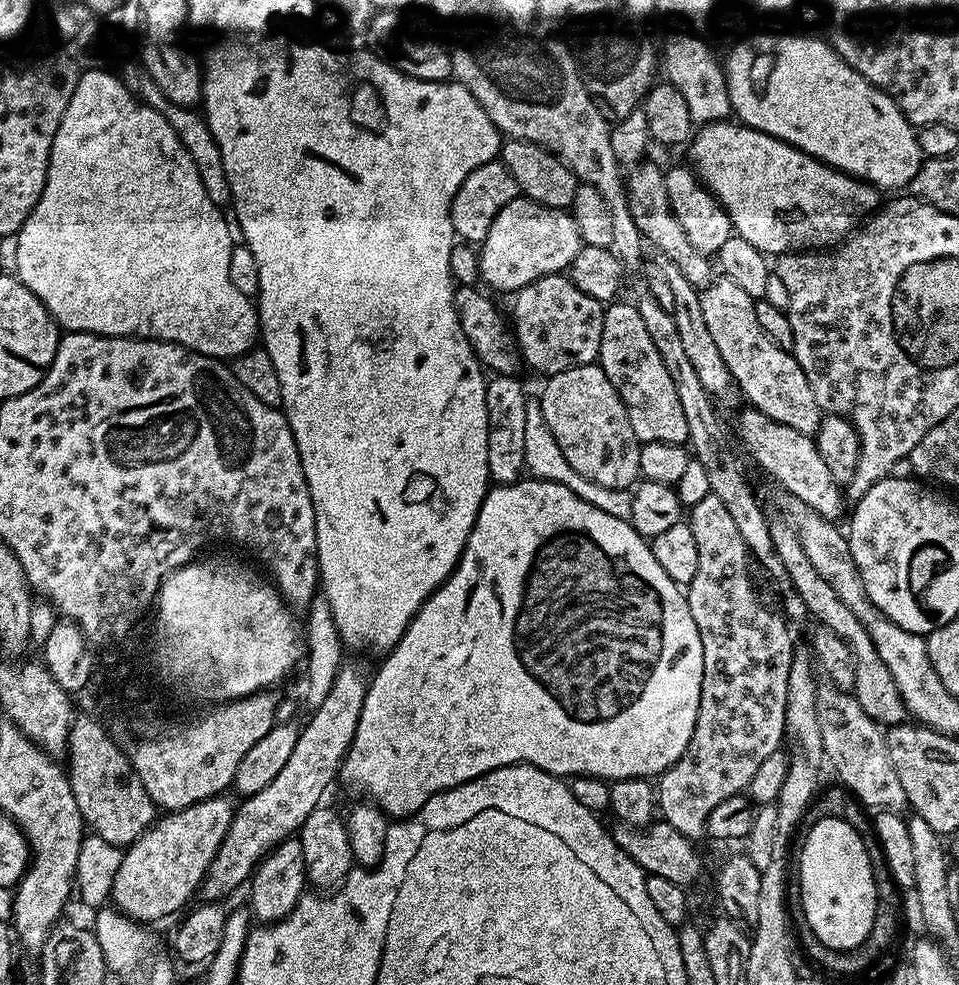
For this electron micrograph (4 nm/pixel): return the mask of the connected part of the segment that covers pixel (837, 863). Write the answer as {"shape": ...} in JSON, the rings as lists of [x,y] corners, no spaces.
{"shape":[[[838,818],[820,819],[813,828],[807,829],[808,837],[804,840],[804,849],[800,852],[800,908],[804,911],[804,920],[808,923],[807,931],[811,935],[819,938],[827,947],[832,947],[838,951],[848,951],[851,948],[857,948],[861,942],[870,934],[874,926],[875,904],[876,904],[876,877],[873,875],[868,851],[864,845],[864,839],[856,833],[854,826],[850,826],[845,820]]]}

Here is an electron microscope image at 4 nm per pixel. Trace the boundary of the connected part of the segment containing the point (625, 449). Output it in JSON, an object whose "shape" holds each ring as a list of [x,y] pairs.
{"shape":[[[599,363],[579,364],[570,370],[562,370],[547,377],[546,383],[548,385],[538,397],[538,403],[546,418],[546,426],[550,426],[550,434],[554,434],[554,442],[558,442],[558,446],[562,446],[562,454],[566,454],[566,462],[570,462],[570,466],[574,466],[582,478],[598,486],[631,489],[640,476],[641,443],[634,438],[622,398],[618,398],[614,386],[610,386],[610,378],[606,378]]]}

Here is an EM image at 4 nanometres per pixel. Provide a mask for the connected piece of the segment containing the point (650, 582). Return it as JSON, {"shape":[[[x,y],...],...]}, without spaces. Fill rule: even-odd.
{"shape":[[[521,478],[515,484],[496,486],[484,497],[482,506],[478,510],[478,518],[468,535],[468,541],[464,547],[464,553],[460,555],[460,560],[456,564],[456,569],[450,573],[447,580],[428,597],[428,600],[416,611],[416,616],[408,623],[408,629],[402,634],[402,638],[391,652],[383,657],[384,665],[376,672],[376,677],[371,677],[368,686],[368,697],[364,699],[364,705],[360,711],[360,728],[356,731],[356,737],[352,739],[352,744],[348,748],[348,753],[344,756],[344,765],[340,767],[339,779],[344,780],[348,788],[353,788],[356,792],[365,792],[367,799],[371,803],[377,804],[390,818],[407,818],[413,816],[431,796],[438,792],[445,792],[451,788],[462,786],[482,774],[486,774],[495,768],[504,768],[508,764],[533,764],[536,768],[546,770],[550,774],[561,778],[575,778],[578,776],[596,776],[605,782],[613,780],[625,780],[635,776],[645,778],[659,777],[661,772],[665,772],[686,750],[690,742],[690,734],[694,734],[694,722],[698,714],[698,702],[700,701],[700,691],[702,690],[702,638],[698,638],[698,626],[694,626],[694,618],[690,614],[688,597],[682,591],[681,585],[672,581],[666,570],[658,564],[658,559],[652,553],[652,545],[632,528],[628,520],[614,518],[614,514],[606,514],[598,510],[598,506],[590,506],[578,494],[566,490],[566,486],[555,484],[549,480],[537,480],[535,478]]]}

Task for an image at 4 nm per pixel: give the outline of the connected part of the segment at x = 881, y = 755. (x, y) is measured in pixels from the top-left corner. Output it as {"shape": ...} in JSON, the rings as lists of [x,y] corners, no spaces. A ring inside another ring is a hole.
{"shape":[[[828,677],[817,681],[815,702],[825,759],[832,764],[839,781],[867,809],[905,815],[909,811],[906,790],[890,760],[885,729],[864,712],[853,693],[843,691]]]}

